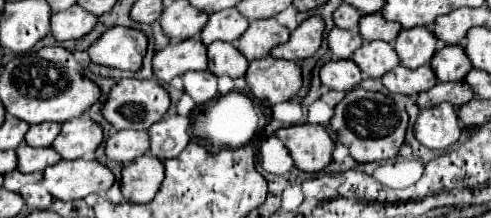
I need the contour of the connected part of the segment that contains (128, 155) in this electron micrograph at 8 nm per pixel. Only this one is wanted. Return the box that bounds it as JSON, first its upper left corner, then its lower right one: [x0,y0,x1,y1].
[106,130,150,164]

